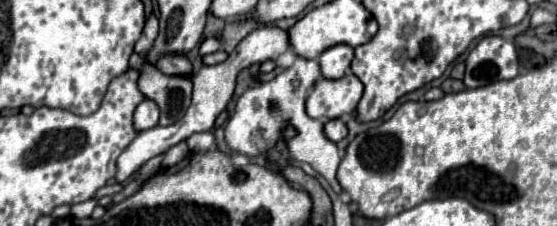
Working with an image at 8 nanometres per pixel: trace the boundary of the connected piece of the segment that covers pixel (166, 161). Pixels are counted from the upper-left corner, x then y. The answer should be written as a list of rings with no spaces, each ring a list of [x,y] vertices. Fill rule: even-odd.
[[[185,141],[177,143],[175,147],[171,147],[171,149],[165,153],[165,157],[163,157],[163,167],[173,167],[173,165],[177,165],[187,153],[189,153],[187,143],[185,143]]]

